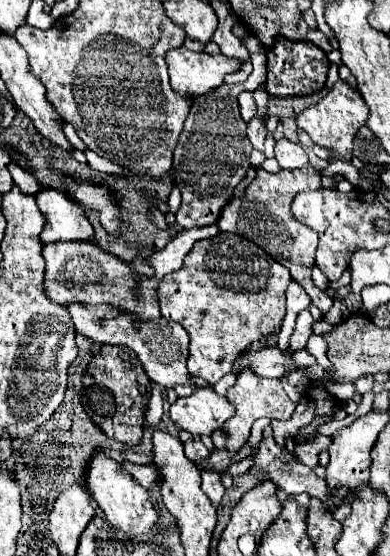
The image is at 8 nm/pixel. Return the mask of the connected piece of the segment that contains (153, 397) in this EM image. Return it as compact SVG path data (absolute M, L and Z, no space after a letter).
M151 381L150 384L150 397L148 403L148 409L146 411L146 426L154 428L156 427L163 415L163 403L161 390L159 386Z

